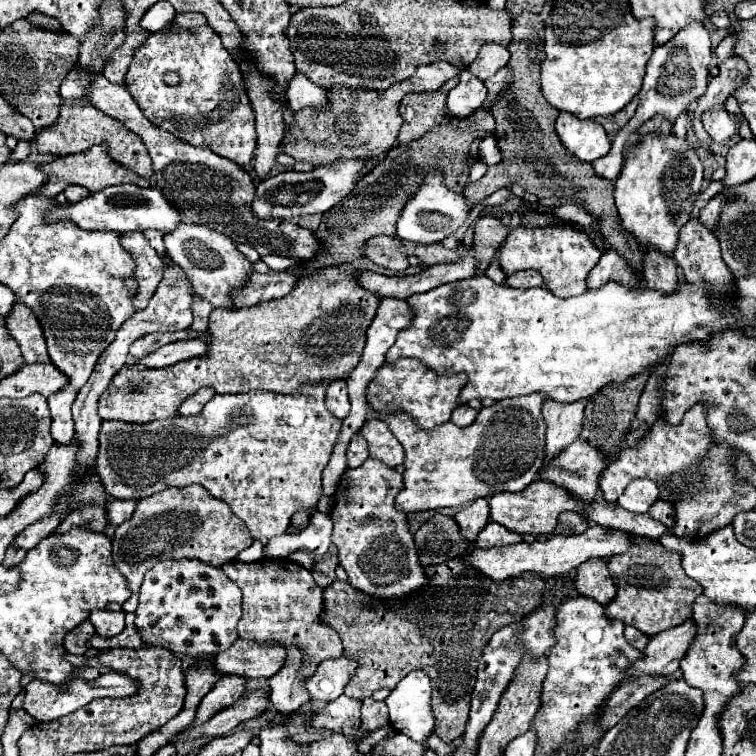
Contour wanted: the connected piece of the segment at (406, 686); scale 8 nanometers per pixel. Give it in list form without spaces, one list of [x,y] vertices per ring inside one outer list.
[[[411,671],[385,699],[391,715],[391,727],[417,743],[425,743],[435,733],[435,715],[431,711],[431,685],[423,671]]]

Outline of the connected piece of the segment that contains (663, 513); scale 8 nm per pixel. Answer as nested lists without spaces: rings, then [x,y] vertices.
[[[657,499],[651,509],[647,511],[653,519],[661,521],[669,531],[673,529],[673,523],[675,523],[675,517],[673,517],[673,503],[665,503],[663,499]]]

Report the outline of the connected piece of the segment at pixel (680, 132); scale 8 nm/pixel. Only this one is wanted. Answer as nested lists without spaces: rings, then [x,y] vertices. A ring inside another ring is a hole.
[[[688,112],[682,113],[673,125],[672,134],[676,137],[685,137],[688,129]]]

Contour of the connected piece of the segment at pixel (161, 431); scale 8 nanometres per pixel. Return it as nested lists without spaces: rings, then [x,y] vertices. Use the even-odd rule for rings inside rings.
[[[307,383],[289,395],[269,391],[215,395],[197,417],[149,423],[105,419],[95,473],[115,499],[139,501],[167,487],[201,483],[245,521],[255,539],[283,535],[295,511],[317,505],[321,471],[341,429],[341,419],[325,407],[327,385]]]

